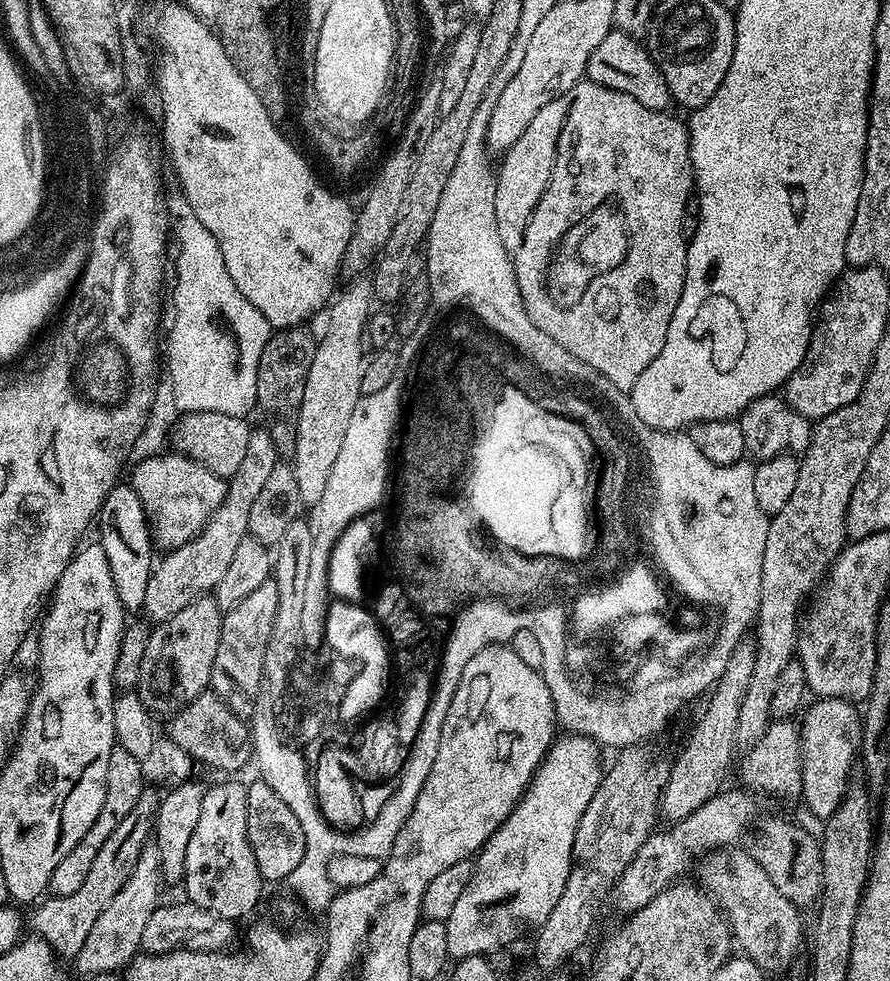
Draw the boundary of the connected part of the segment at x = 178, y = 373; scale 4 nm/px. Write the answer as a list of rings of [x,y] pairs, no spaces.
[[[185,214],[180,221],[174,224],[174,248],[176,244],[176,285],[171,285],[170,296],[172,292],[172,329],[168,332],[168,360],[166,356],[166,380],[172,383],[172,396],[176,399],[176,404],[180,407],[181,413],[185,412],[213,412],[214,414],[230,414],[231,416],[247,417],[251,408],[257,407],[256,403],[256,387],[258,386],[258,362],[262,358],[262,350],[266,350],[266,342],[272,337],[273,328],[266,322],[266,318],[262,318],[262,314],[254,306],[250,306],[250,302],[246,302],[242,290],[238,290],[238,286],[234,286],[234,278],[230,278],[230,274],[226,271],[226,262],[222,262],[222,250],[218,250],[218,242],[214,238],[214,234],[210,234],[210,230],[206,230],[206,226],[202,226],[202,222],[198,222],[198,218],[191,214]]]

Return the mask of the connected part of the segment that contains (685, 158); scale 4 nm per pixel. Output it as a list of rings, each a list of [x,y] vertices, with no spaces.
[[[585,78],[566,90],[566,94],[558,94],[558,98],[546,102],[546,106],[534,114],[534,122],[530,122],[530,126],[522,130],[522,138],[518,138],[518,142],[514,142],[514,146],[503,153],[501,160],[504,161],[500,168],[498,164],[495,173],[494,212],[497,215],[499,237],[513,263],[526,314],[539,330],[550,334],[575,358],[581,359],[586,366],[602,374],[618,390],[627,394],[631,393],[634,382],[638,382],[638,374],[642,374],[642,370],[646,370],[646,366],[650,366],[650,362],[662,354],[662,342],[666,342],[666,330],[670,330],[670,318],[674,318],[674,306],[678,306],[678,298],[682,298],[682,286],[686,278],[688,245],[686,232],[684,236],[684,211],[688,208],[688,196],[690,200],[694,192],[694,177],[688,125],[670,113],[668,110],[642,106],[642,102],[630,98],[630,94],[622,94],[622,90],[610,90]]]

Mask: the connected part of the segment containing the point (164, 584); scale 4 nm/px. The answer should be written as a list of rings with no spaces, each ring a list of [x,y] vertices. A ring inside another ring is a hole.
[[[267,430],[253,431],[250,438],[250,446],[246,448],[246,458],[242,458],[242,466],[238,466],[236,475],[228,480],[228,493],[214,512],[212,517],[206,522],[206,526],[199,532],[193,540],[186,542],[180,548],[173,548],[165,551],[164,556],[159,557],[158,563],[153,567],[152,577],[149,585],[146,586],[146,602],[142,609],[143,615],[148,615],[147,619],[152,622],[163,622],[174,618],[178,610],[183,610],[185,606],[190,606],[200,596],[207,596],[222,582],[226,570],[230,566],[231,560],[234,559],[234,553],[238,551],[238,545],[241,544],[242,538],[249,535],[248,523],[250,522],[250,509],[254,507],[254,498],[262,490],[262,485],[266,483],[266,477],[274,471],[274,466],[278,463],[278,453],[272,435]]]

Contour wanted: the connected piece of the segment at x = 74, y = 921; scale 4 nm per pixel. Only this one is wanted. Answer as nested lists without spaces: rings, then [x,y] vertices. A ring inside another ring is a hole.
[[[144,787],[134,810],[130,810],[130,814],[126,814],[122,822],[118,822],[114,834],[110,834],[110,838],[106,838],[106,843],[102,845],[102,850],[98,850],[98,855],[94,858],[94,866],[90,866],[90,874],[86,874],[86,882],[82,882],[81,888],[74,890],[74,894],[52,896],[37,903],[31,909],[33,912],[32,920],[30,916],[30,928],[36,931],[33,933],[39,939],[46,941],[52,947],[57,957],[74,958],[78,950],[82,950],[82,942],[86,942],[90,930],[94,930],[94,922],[98,922],[98,914],[102,914],[102,910],[110,906],[110,898],[114,898],[114,894],[118,894],[118,890],[126,886],[126,878],[134,874],[134,866],[138,866],[138,858],[142,858],[142,850],[153,835],[161,797],[162,792],[159,787]]]

